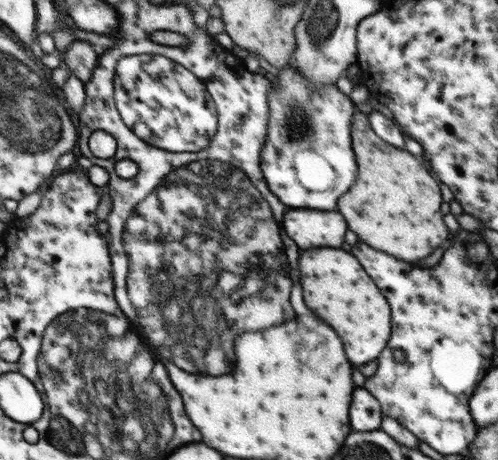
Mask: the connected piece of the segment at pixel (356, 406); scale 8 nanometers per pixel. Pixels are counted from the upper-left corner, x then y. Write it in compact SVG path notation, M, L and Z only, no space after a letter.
M355 389L353 391L353 401L349 409L351 425L357 432L369 432L380 430L382 421L382 409L380 403L365 389Z

